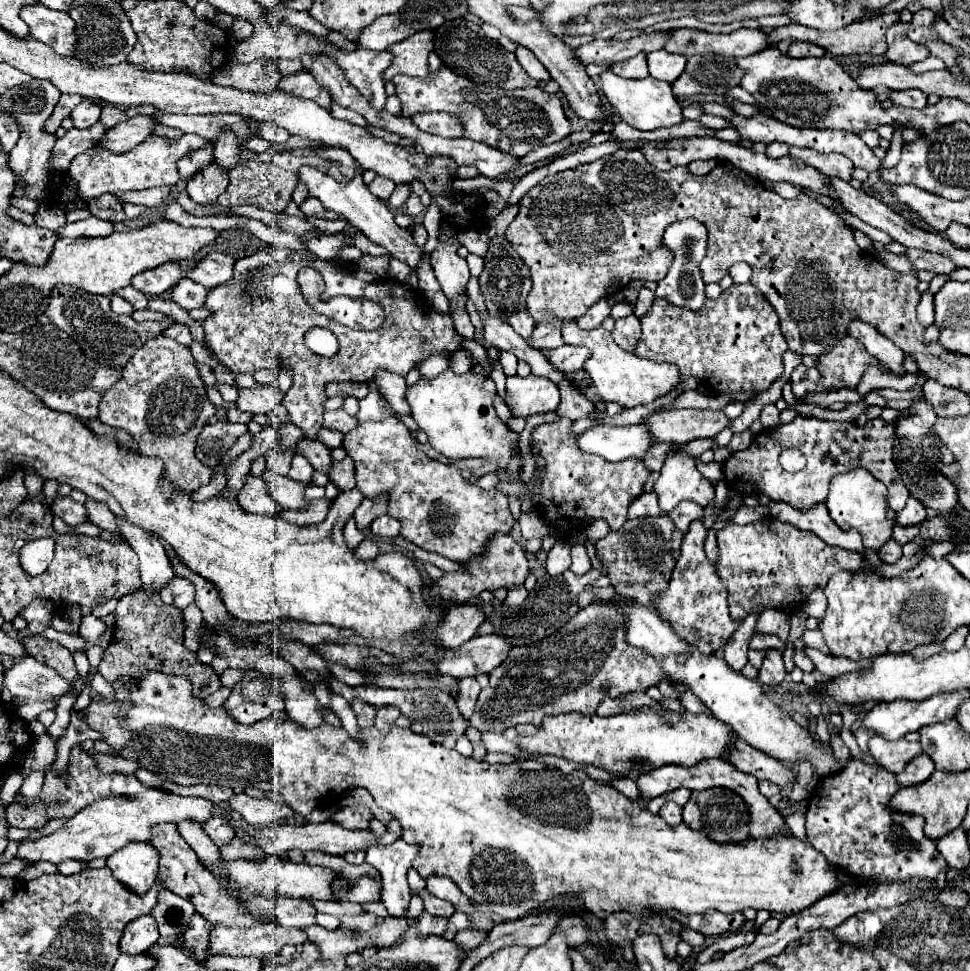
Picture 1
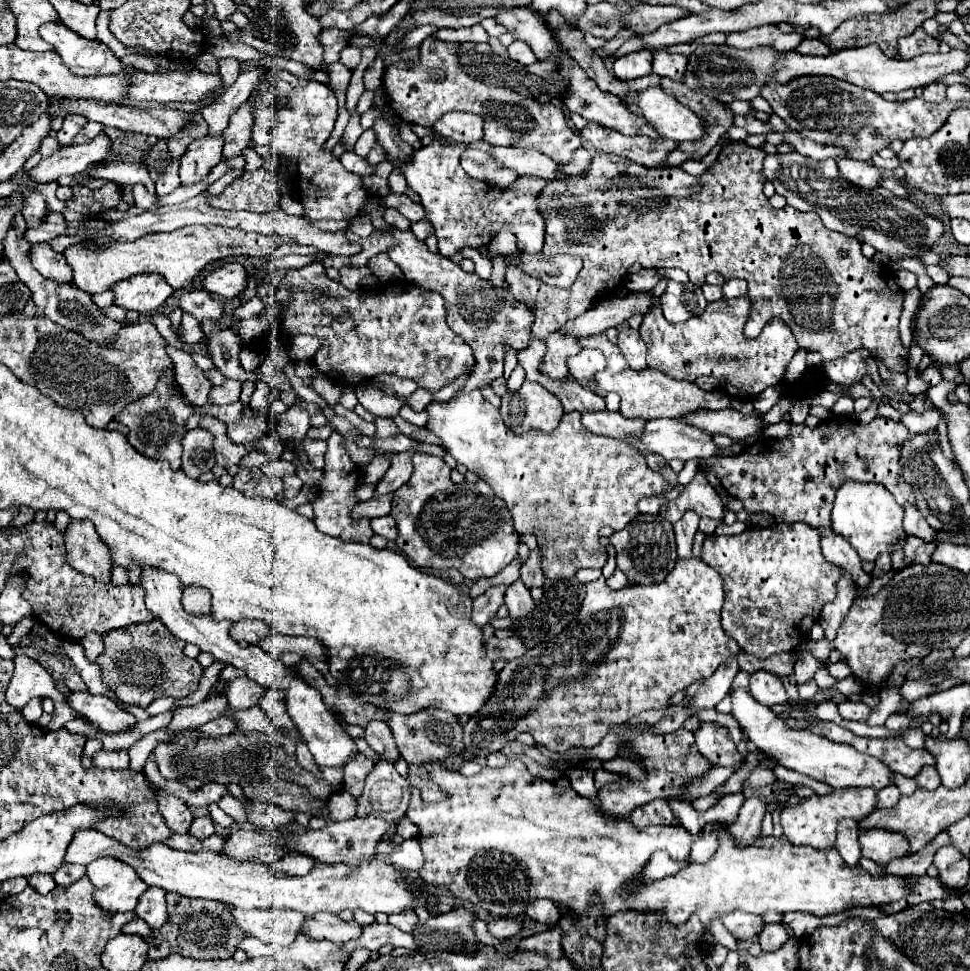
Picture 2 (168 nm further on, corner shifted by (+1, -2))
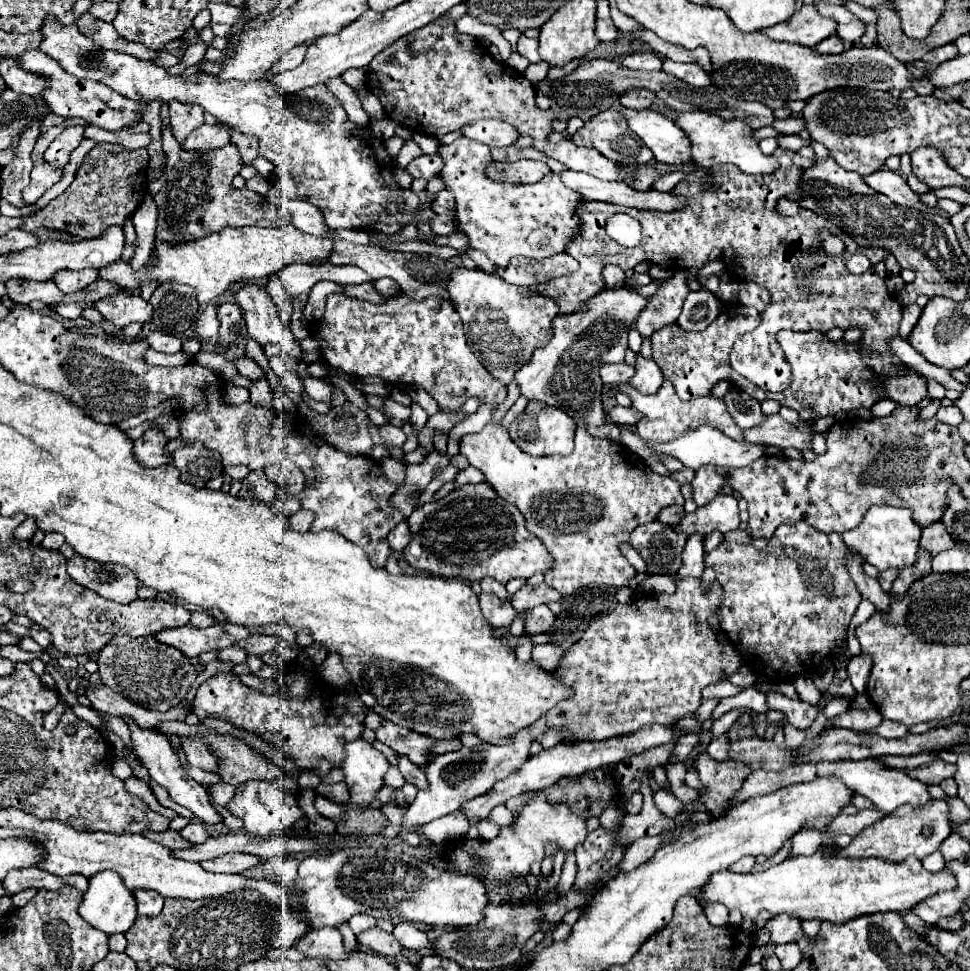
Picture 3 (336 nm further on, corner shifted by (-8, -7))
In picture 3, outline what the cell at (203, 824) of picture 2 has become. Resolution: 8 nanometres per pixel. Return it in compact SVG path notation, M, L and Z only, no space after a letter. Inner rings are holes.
M190 822L186 828L180 830L180 836L192 844L202 844L208 838L208 832L204 830L202 822Z

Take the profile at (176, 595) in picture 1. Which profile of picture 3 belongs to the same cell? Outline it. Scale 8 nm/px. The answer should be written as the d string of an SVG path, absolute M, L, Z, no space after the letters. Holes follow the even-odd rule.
M194 612L194 614L192 614L192 620L190 620L190 624L196 626L196 628L208 628L208 626L212 626L214 622L216 622L214 616L208 616L208 614L202 614L202 612Z

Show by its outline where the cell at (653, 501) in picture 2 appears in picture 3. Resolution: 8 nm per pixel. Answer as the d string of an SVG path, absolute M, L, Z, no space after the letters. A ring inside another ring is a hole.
M668 506L668 508L664 508L662 512L660 512L660 516L658 516L658 520L660 522L664 522L664 524L670 524L670 526L676 526L682 518L684 518L684 508L682 506Z

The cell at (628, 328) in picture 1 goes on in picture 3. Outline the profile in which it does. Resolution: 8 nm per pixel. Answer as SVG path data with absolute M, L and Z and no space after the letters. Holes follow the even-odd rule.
M638 356L636 376L630 380L630 386L636 388L638 392L652 394L662 386L662 382L664 382L664 376L662 376L658 364L654 360L646 360L646 358Z

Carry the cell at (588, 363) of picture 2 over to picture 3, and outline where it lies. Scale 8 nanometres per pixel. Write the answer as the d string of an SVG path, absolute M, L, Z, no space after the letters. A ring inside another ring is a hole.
M622 362L622 364L604 364L600 370L600 376L604 380L604 384L622 384L628 382L632 376L636 374L634 366Z

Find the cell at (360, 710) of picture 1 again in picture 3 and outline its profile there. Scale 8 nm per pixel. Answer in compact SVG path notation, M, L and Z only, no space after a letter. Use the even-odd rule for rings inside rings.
M402 756L402 758L400 758L398 768L400 768L400 772L404 774L406 782L414 784L418 790L428 788L428 780L426 780L426 776L424 776L424 770L420 770L416 764L410 764L410 762L408 762L408 758L404 758L404 756Z

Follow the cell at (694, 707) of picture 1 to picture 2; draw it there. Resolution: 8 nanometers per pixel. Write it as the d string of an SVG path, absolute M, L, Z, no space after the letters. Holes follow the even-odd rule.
M701 721L699 729L695 731L695 745L699 753L713 765L713 767L739 767L743 765L743 757L737 751L737 745L729 737L729 729L717 723Z

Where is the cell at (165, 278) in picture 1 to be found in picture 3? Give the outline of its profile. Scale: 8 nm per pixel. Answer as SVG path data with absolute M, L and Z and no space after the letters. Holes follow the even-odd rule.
M116 294L112 298L102 298L94 302L94 308L102 314L106 322L110 322L116 328L124 328L132 322L146 324L152 318L152 306L150 302L142 300L140 294Z

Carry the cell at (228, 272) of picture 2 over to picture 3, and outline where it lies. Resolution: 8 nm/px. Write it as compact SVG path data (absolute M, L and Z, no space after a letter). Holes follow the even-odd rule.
M248 282L234 294L234 298L236 298L236 304L240 304L240 308L246 314L244 322L250 338L254 338L262 348L274 344L274 346L280 346L282 352L296 358L298 362L302 360L300 344L296 342L290 328L282 326L278 318L278 310L274 302L266 296L264 288Z

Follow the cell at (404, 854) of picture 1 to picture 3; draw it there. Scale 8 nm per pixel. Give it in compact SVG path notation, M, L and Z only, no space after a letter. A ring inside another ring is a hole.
M404 922L404 924L398 924L392 934L394 934L396 940L398 940L404 948L408 948L408 950L424 950L424 948L430 946L428 936L426 936L424 932L420 932L420 930L412 928L412 926L406 924L406 922Z

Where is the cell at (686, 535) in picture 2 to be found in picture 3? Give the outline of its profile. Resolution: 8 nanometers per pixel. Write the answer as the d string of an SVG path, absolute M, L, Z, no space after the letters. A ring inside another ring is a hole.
M692 534L682 552L682 566L676 574L676 580L682 578L702 578L704 572L704 538L700 534Z

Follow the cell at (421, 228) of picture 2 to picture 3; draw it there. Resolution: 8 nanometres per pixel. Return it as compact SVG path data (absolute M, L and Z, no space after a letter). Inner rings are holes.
M448 214L448 216L436 216L436 220L432 220L434 224L434 232L438 232L438 236L448 236L456 230L456 216Z

